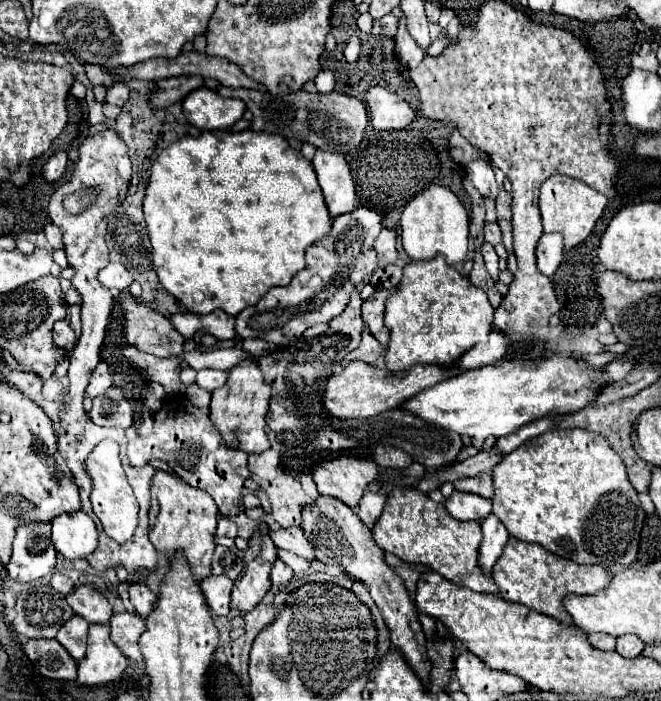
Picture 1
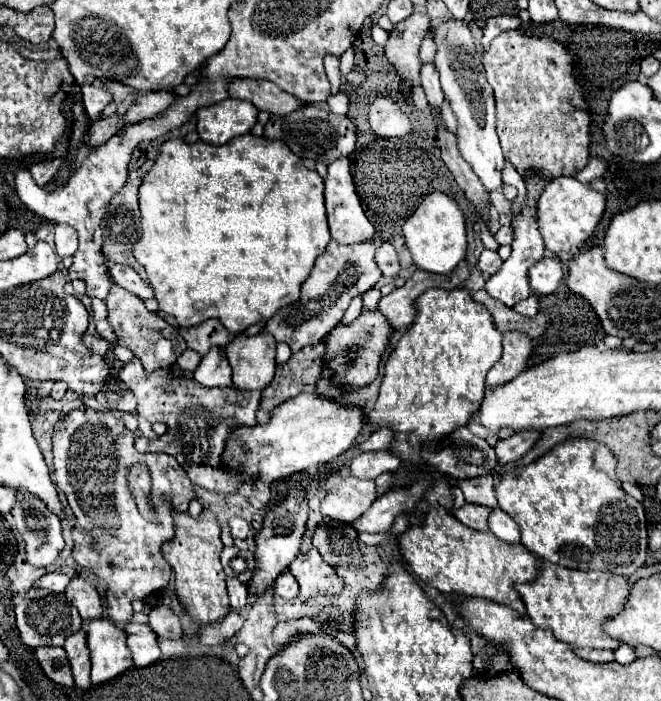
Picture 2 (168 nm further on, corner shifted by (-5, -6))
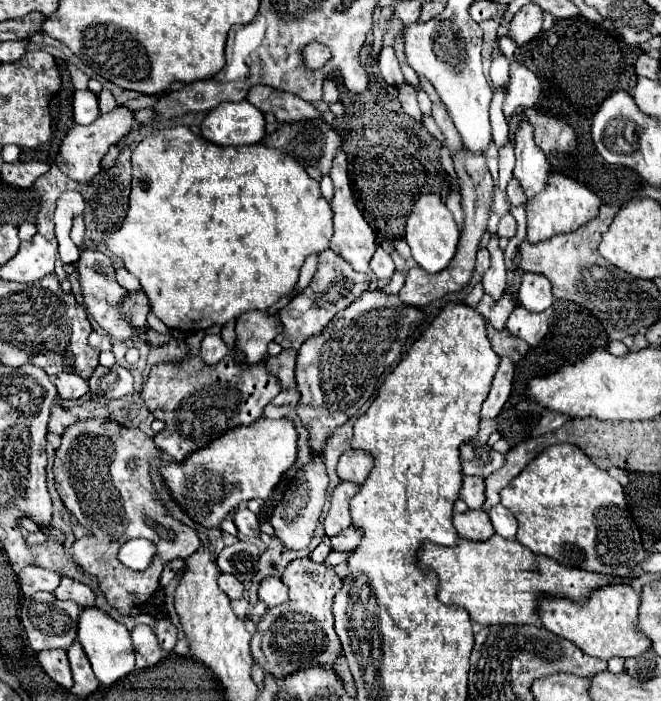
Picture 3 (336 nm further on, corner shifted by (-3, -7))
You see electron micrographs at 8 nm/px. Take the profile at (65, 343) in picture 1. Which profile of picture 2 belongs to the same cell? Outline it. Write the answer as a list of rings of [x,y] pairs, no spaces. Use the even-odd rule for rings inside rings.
[[[84,334],[84,344],[86,344],[86,348],[90,348],[92,352],[96,352],[96,354],[100,354],[100,356],[104,356],[106,352],[108,352],[108,348],[110,348],[110,342],[108,340],[104,340],[104,338],[98,338],[98,336],[90,336],[90,334]]]

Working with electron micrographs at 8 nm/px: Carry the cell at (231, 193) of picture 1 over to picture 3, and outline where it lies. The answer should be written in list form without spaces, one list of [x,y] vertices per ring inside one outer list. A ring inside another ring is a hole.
[[[176,125],[172,129],[156,129],[148,137],[144,137],[132,153],[132,191],[130,191],[130,209],[118,231],[114,231],[106,245],[108,249],[120,257],[126,269],[138,277],[146,297],[150,299],[152,313],[160,317],[168,329],[178,329],[184,333],[194,333],[200,329],[208,329],[212,325],[226,325],[228,321],[238,319],[246,311],[268,311],[282,297],[296,293],[300,267],[308,255],[318,255],[330,245],[332,237],[332,211],[328,201],[320,193],[320,185],[306,173],[302,165],[298,165],[284,149],[270,149],[264,143],[258,145],[242,145],[242,147],[218,147],[204,137],[194,135],[188,127]]]

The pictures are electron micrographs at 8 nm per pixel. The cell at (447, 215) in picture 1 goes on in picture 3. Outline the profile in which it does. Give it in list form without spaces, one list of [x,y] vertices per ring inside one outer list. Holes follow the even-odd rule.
[[[430,193],[430,195],[422,195],[416,203],[414,203],[414,211],[406,221],[406,241],[412,249],[412,257],[414,261],[426,269],[428,273],[438,273],[442,269],[448,267],[448,263],[452,261],[456,247],[458,247],[458,239],[460,239],[460,231],[454,223],[452,213],[448,211],[448,207],[444,205],[444,201]]]

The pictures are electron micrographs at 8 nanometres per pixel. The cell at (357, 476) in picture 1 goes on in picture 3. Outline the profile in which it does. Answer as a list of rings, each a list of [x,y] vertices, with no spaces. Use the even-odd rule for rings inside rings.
[[[340,483],[330,499],[330,511],[324,519],[324,527],[326,527],[326,535],[334,537],[340,531],[344,531],[346,527],[352,525],[352,517],[350,517],[350,499],[358,493],[360,485],[358,483]]]

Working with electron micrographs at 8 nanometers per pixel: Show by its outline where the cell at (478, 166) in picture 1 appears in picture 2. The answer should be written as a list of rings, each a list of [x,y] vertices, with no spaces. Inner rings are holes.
[[[446,18],[432,32],[434,32],[434,44],[436,44],[434,66],[440,74],[444,98],[450,102],[450,108],[458,120],[456,138],[458,138],[460,154],[468,164],[472,164],[482,184],[488,186],[492,192],[502,186],[504,156],[498,142],[498,134],[496,134],[494,94],[492,94],[492,86],[486,82],[486,76],[484,76],[482,54],[478,54],[476,40],[466,20]]]

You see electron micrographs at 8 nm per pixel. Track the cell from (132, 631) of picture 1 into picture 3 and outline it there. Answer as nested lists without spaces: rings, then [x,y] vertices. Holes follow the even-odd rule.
[[[136,625],[132,631],[132,643],[136,649],[136,669],[152,667],[162,659],[162,649],[154,631],[148,625]]]

